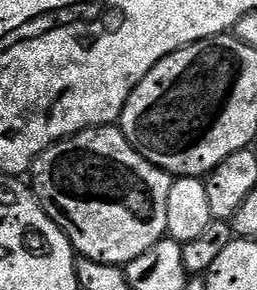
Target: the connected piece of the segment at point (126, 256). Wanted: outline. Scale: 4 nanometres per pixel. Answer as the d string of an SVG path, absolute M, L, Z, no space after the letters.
M117 126L87 128L57 143L38 156L31 169L31 187L42 210L61 228L73 243L78 257L99 264L124 266L142 256L167 236L167 198L171 194L174 177L156 168L140 156L127 142Z

